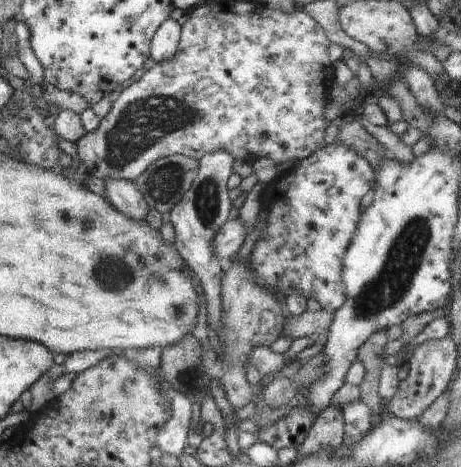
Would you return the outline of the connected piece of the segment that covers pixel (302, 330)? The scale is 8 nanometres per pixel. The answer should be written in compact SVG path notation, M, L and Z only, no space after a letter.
M307 309L299 317L289 316L289 318L285 319L280 338L299 339L313 334L316 334L318 338L323 334L327 336L327 334L329 335L333 318L333 313Z

